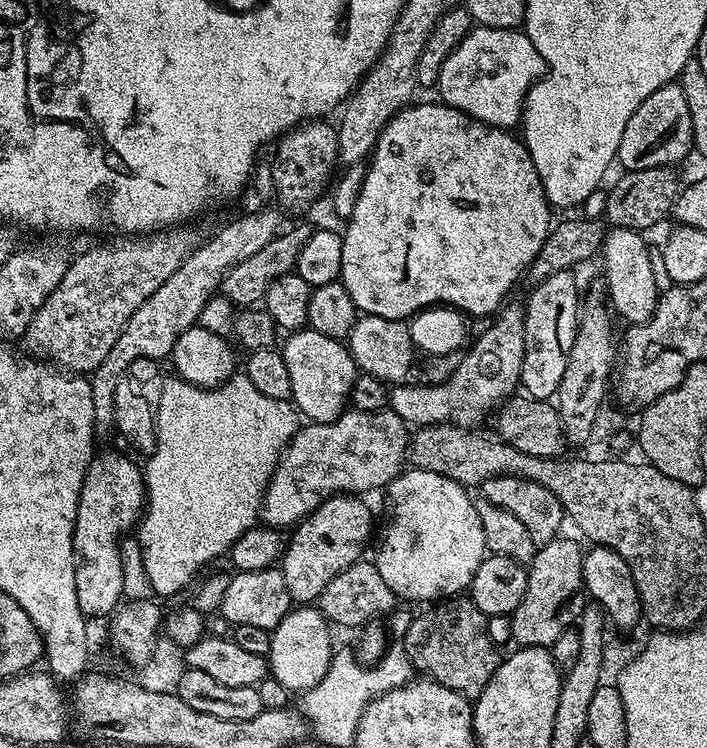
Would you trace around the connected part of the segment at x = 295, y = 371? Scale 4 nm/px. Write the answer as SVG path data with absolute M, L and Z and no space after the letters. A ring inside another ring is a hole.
M301 330L283 337L282 355L290 374L291 403L305 421L313 424L334 422L349 407L352 387L358 375L356 362L343 343L311 338ZM329 347L329 348L328 348ZM328 348L328 352L327 352ZM305 416L305 417L304 417Z

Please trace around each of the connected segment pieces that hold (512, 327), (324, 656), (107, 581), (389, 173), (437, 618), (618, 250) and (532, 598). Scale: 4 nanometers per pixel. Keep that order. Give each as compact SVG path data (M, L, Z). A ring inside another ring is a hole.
M505 303L495 313L493 324L477 338L476 345L467 349L461 366L448 380L440 384L404 382L393 387L390 392L391 411L397 412L409 426L454 424L457 428L472 430L488 415L489 419L517 391L520 383L526 346L524 308L512 303Z
M296 606L271 631L269 673L282 682L289 692L305 692L317 685L329 669L334 645L330 638L330 626L319 609L314 606Z
M104 452L93 455L91 464L84 472L84 485L80 487L80 501L76 510L76 525L72 546L76 550L76 589L78 606L85 617L104 616L116 612L123 597L123 558L120 556L120 542L125 534L133 531L146 503L144 473L141 465L135 464L120 452Z
M413 102L402 109L397 116L382 130L376 147L367 161L367 172L362 182L361 194L358 196L354 212L346 220L348 229L343 229L342 268L339 279L350 290L350 298L354 298L357 309L361 313L378 315L386 319L407 321L416 313L433 305L451 305L460 309L469 317L491 317L509 299L508 291L521 283L535 256L543 248L550 229L553 227L553 209L548 203L542 178L538 178L538 170L528 153L523 139L519 135L503 128L495 128L486 122L478 122L470 114L452 108L446 103L419 104Z
M449 598L425 608L428 609L421 616L418 614L412 616L410 630L406 630L404 635L404 649L408 661L417 673L427 674L450 690L461 692L469 698L479 696L502 659L501 653L496 653L499 652L497 645L492 644L490 634L487 633L488 617L482 610L478 610L478 606L470 598Z
M609 227L602 247L604 256L604 278L608 282L606 296L617 317L625 320L625 325L645 324L654 314L660 300L661 285L656 285L658 268L652 265L648 244L641 233L634 228Z
M557 538L537 547L536 557L527 565L528 581L524 600L512 611L512 639L525 648L551 649L561 634L579 621L586 607L584 553L572 540Z

